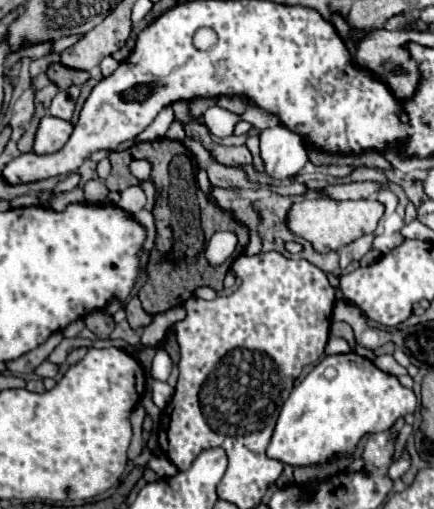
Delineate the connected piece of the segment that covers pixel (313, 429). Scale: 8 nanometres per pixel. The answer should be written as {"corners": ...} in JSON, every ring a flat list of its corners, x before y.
{"corners":[[349,352,339,356,325,356,291,392,287,402,281,408,277,426,273,430,267,456,281,460,289,466,323,466,335,456,351,456,357,450,359,440,365,434,379,434,389,430,397,418,413,414,417,398,413,390,405,388,395,376,379,370,371,360]]}

